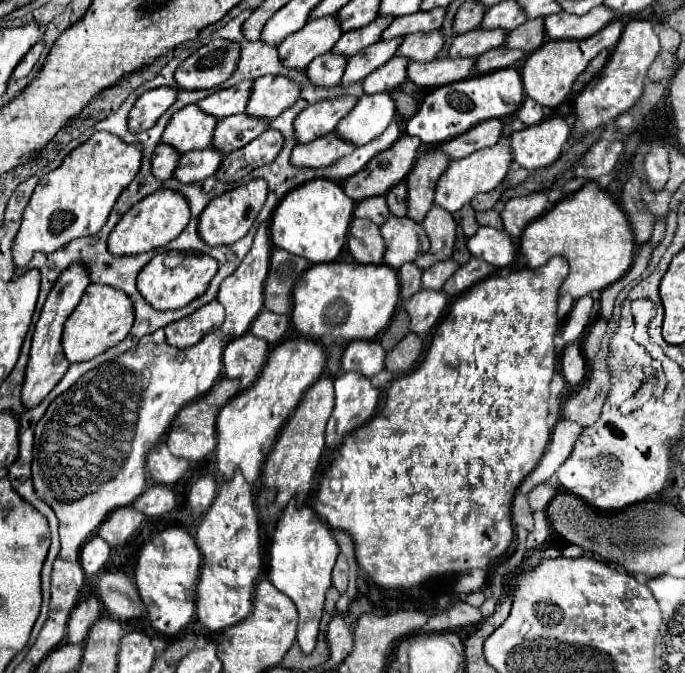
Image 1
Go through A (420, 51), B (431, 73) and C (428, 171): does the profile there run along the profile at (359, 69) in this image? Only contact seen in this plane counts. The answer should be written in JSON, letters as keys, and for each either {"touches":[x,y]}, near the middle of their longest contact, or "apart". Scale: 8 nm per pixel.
{"A":{"touches":[399,46]},"B":"apart","C":"apart"}

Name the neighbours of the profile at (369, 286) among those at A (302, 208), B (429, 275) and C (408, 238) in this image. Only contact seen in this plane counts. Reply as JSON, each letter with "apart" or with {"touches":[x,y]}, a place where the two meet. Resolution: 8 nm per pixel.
{"A":{"touches":[324,262]},"B":"apart","C":{"touches":[389,265]}}

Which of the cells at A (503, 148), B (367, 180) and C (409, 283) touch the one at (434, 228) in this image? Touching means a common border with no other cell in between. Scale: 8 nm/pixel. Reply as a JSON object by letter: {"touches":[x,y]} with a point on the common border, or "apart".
{"A":{"touches":[443,208]},"B":"apart","C":{"touches":[418,266]}}

